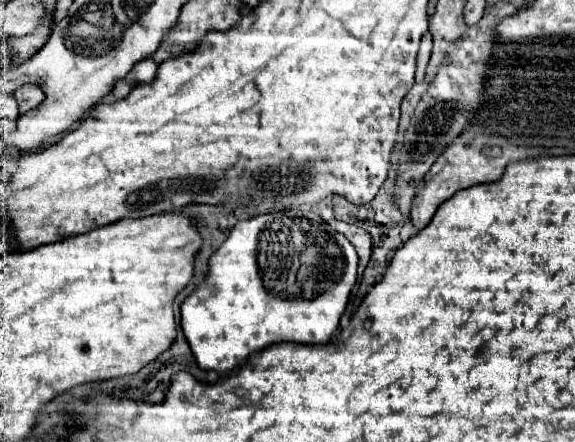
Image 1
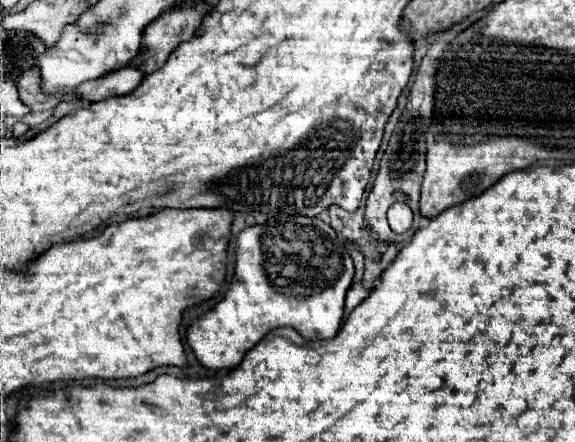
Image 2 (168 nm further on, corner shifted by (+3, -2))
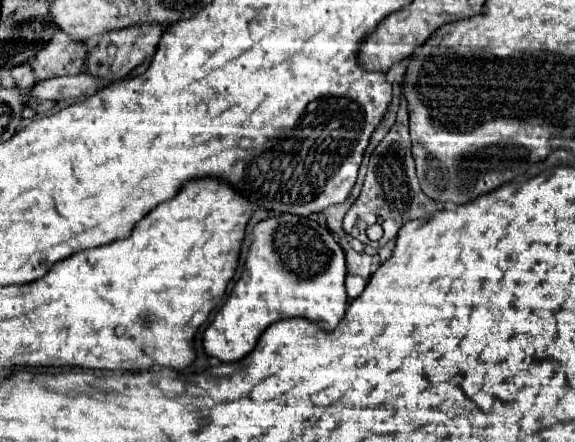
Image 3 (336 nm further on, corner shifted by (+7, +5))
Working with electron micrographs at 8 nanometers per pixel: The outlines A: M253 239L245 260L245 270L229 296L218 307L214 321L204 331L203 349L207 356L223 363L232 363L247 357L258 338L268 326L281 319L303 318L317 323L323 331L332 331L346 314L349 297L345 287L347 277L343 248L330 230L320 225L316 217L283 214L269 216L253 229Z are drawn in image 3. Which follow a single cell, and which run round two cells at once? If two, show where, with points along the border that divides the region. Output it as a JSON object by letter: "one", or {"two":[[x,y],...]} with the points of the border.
{"A":"one"}

